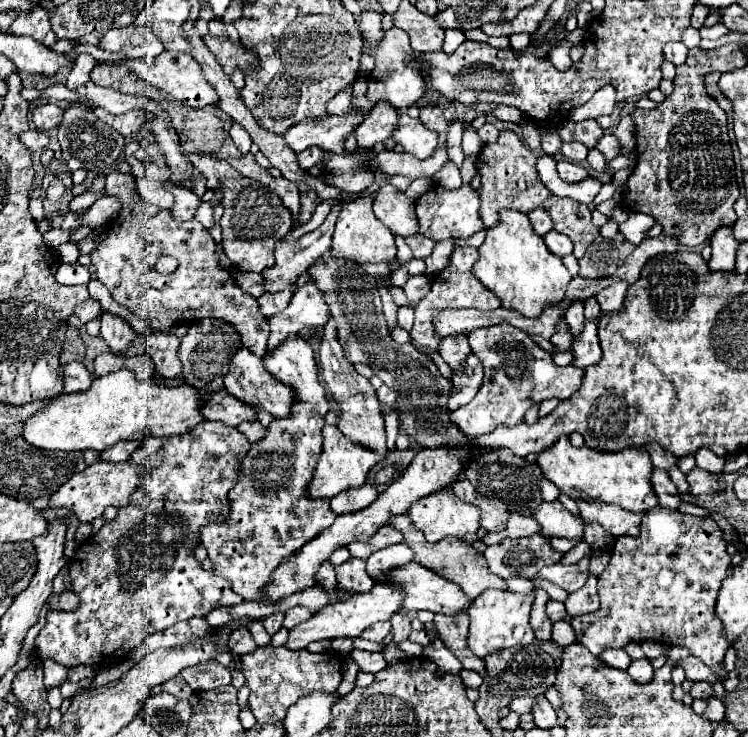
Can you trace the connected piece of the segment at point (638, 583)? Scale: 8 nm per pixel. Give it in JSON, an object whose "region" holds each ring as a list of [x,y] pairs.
{"region":[[[658,507],[658,511],[648,513],[658,513],[658,529],[654,529],[644,517],[638,537],[617,538],[610,550],[611,559],[598,581],[600,609],[572,619],[576,641],[592,655],[600,655],[600,651],[608,647],[624,647],[628,643],[642,643],[648,639],[666,647],[680,645],[690,649],[690,655],[702,659],[702,663],[708,665],[720,681],[724,681],[728,675],[724,669],[724,653],[728,645],[720,639],[720,621],[714,617],[716,595],[730,567],[730,555],[726,553],[722,531],[710,517],[694,517],[666,507]]]}

